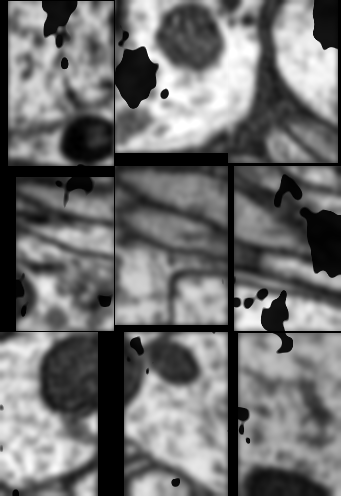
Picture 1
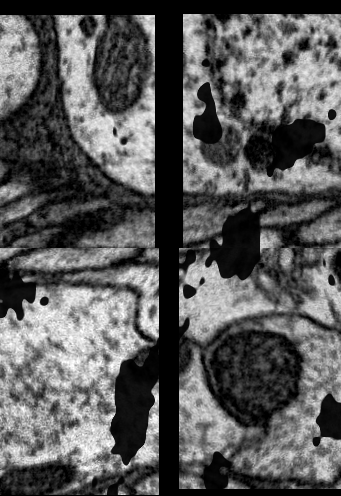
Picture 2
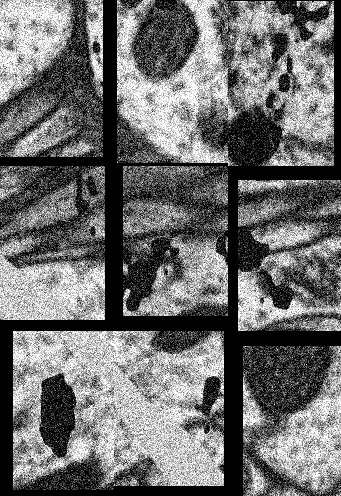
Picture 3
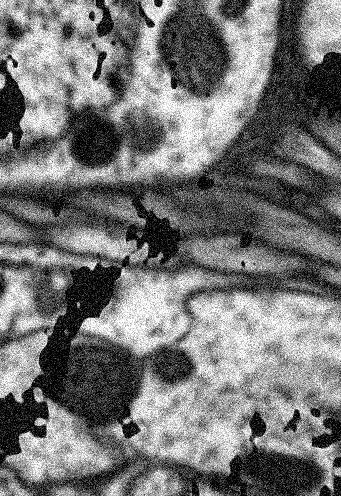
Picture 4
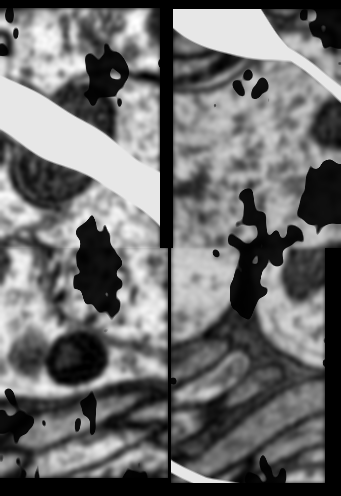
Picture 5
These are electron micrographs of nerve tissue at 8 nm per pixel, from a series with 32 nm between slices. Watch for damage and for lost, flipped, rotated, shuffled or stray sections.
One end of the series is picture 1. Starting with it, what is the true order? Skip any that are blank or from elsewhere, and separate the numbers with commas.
1, 5, 3, 4, 2

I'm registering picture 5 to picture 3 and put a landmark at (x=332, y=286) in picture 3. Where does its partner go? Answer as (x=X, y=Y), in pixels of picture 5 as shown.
(x=110, y=38)

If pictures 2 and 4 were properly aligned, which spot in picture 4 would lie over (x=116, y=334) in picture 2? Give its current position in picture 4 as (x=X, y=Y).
(x=207, y=337)

